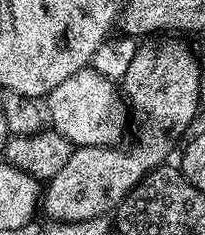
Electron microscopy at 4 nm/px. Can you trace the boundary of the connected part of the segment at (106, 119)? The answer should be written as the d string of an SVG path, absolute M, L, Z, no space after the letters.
M92 67L55 86L47 97L47 112L55 112L55 118L47 118L52 131L63 134L79 148L116 145L125 132L125 120L127 124L127 104L118 85Z

